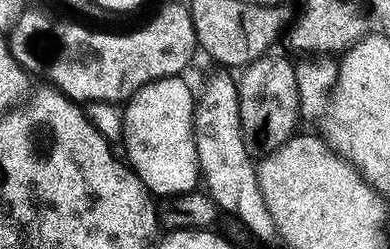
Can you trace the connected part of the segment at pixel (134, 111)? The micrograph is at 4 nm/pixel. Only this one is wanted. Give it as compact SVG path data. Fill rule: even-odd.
M167 76L143 84L123 109L122 145L128 151L127 163L157 197L191 192L201 179L192 127L193 111L194 92L180 76Z

